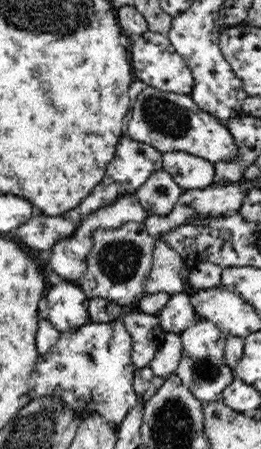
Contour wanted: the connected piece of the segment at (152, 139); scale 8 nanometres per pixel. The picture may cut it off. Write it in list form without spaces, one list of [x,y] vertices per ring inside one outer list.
[[[150,86],[136,97],[126,120],[125,135],[130,140],[151,145],[162,154],[186,152],[212,164],[234,161],[238,157],[237,143],[230,131],[222,126],[222,121],[212,116],[212,113],[200,110],[189,95],[162,92]]]

